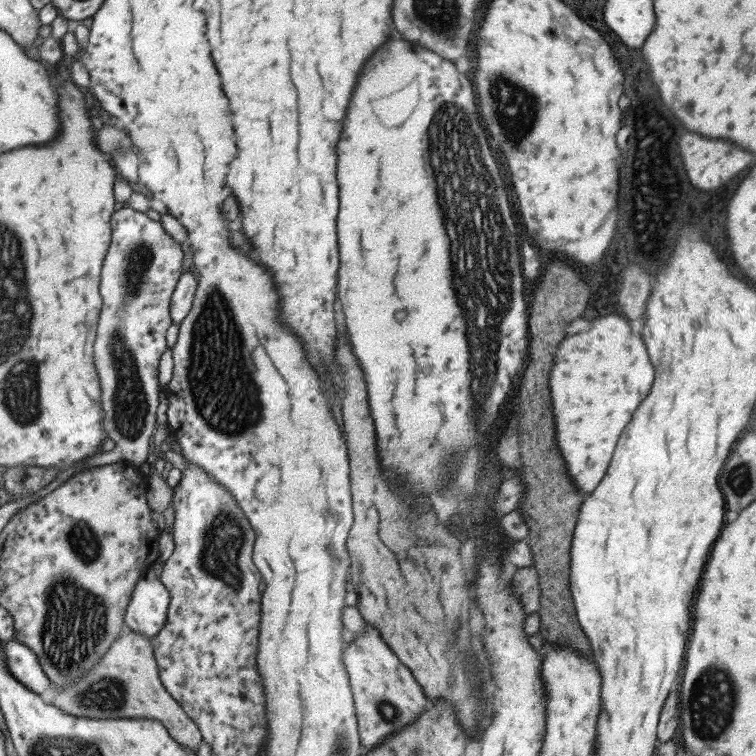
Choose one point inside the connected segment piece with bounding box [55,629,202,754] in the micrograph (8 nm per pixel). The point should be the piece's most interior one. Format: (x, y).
(126, 684)

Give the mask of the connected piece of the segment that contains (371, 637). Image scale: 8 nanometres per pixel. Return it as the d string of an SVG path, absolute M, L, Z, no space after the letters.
M365 622L363 632L355 632L354 639L343 644L341 661L345 665L351 697L357 717L359 742L365 750L380 746L385 738L409 726L427 705L422 688L415 682L411 671L393 654L387 643L379 636L375 626Z

